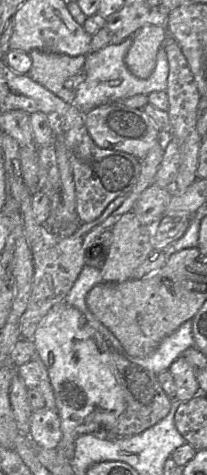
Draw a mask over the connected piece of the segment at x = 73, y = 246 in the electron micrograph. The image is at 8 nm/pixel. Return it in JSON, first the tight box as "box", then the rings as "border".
{"box":[20,140,164,340],"border":[[[164,140],[156,144],[140,159],[140,174],[136,184],[126,194],[112,201],[104,212],[94,221],[82,223],[77,231],[67,238],[53,236],[45,224],[39,224],[32,212],[33,193],[25,185],[21,193],[20,213],[23,219],[24,234],[28,240],[34,261],[34,280],[28,307],[21,321],[21,338],[32,340],[34,333],[50,309],[65,300],[69,291],[85,266],[85,254],[93,240],[105,230],[111,230],[125,213],[131,212],[142,192],[154,182],[154,177],[164,154]]]}

